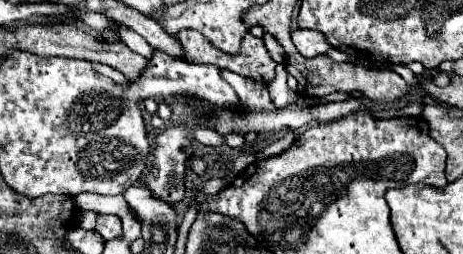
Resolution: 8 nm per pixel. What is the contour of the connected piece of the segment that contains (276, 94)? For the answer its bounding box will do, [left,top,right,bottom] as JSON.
[268,64,298,106]

